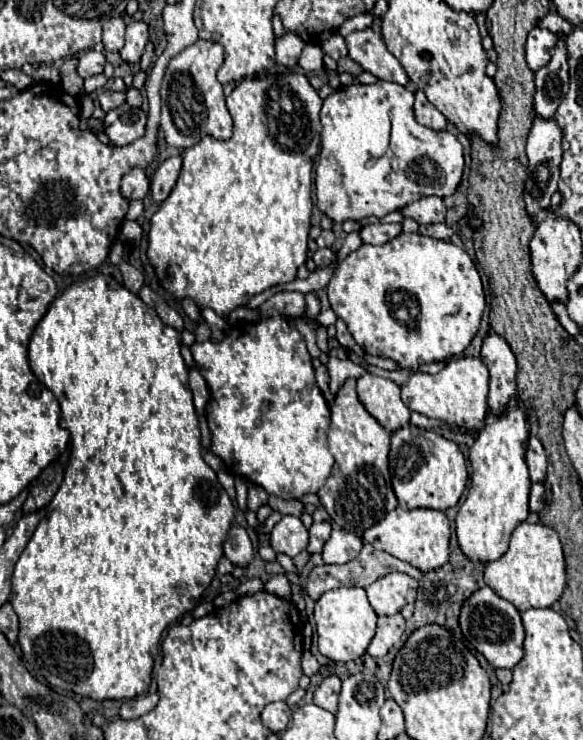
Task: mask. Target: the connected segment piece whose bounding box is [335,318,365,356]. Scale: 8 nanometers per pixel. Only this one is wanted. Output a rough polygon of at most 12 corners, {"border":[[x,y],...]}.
{"border":[[341,319],[336,320],[336,339],[358,356],[365,352],[354,341]]}

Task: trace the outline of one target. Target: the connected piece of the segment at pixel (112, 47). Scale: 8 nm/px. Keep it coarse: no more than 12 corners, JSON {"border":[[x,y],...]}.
{"border":[[110,18],[102,32],[104,48],[122,50],[122,18]]}

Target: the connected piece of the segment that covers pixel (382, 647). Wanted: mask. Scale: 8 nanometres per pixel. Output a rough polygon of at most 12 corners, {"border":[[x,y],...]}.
{"border":[[400,612],[380,616],[368,654],[384,656],[402,638]]}

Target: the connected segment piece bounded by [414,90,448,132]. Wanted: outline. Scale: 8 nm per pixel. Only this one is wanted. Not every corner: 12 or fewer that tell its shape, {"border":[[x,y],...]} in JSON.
{"border":[[416,92],[416,120],[432,130],[446,130],[446,116]]}

